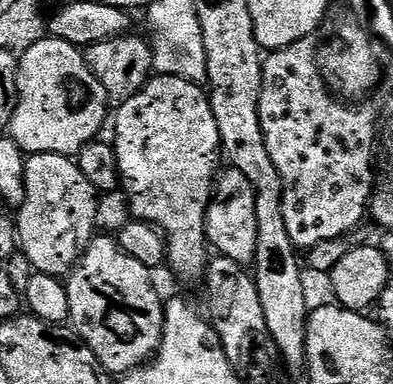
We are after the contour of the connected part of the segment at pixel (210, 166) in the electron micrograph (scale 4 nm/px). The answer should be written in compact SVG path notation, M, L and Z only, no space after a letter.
M158 74L151 77L146 83L146 87L140 92L136 92L136 96L132 96L132 100L121 103L117 107L118 115L113 115L112 126L114 122L114 140L112 139L112 147L115 154L115 160L118 162L118 177L120 179L120 189L126 195L128 204L130 205L130 213L139 222L150 223L161 231L162 237L165 239L166 255L165 261L171 270L179 279L198 278L201 279L206 273L208 265L208 243L206 240L206 213L210 207L210 198L214 194L214 184L220 173L220 165L218 166L218 158L223 157L222 141L220 140L220 128L216 128L216 116L212 116L212 104L210 103L209 93L199 83L189 82L180 76L172 76L171 74Z

